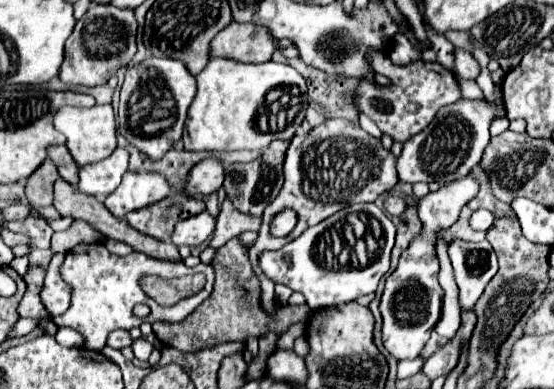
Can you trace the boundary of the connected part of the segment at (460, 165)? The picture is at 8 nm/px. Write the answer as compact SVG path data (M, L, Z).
M461 99L453 105L441 107L435 119L421 133L403 143L403 151L397 159L399 181L405 183L449 183L469 175L469 171L481 161L481 155L489 143L489 125L493 119L505 117L501 107L491 107L487 101Z

